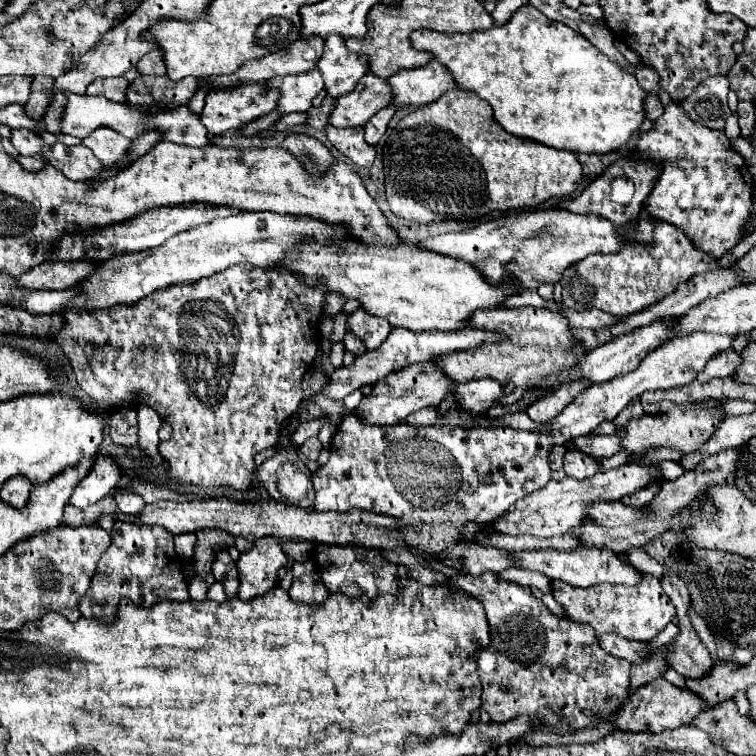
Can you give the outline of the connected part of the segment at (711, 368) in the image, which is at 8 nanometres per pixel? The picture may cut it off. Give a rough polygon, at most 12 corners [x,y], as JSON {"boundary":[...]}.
{"boundary":[[719,353],[699,373],[699,383],[733,377],[743,359]]}

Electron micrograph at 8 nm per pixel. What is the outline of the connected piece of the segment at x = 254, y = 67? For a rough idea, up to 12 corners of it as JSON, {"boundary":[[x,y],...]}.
{"boundary":[[323,37],[297,39],[287,49],[245,63],[211,87],[263,83],[317,65]]}

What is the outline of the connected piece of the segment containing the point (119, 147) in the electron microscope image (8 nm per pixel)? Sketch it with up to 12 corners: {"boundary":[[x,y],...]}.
{"boundary":[[111,129],[83,139],[103,165],[129,167],[131,141]]}

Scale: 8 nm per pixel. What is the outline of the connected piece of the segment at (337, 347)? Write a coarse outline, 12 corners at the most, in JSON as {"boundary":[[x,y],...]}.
{"boundary":[[333,343],[329,349],[329,361],[341,367],[345,345]]}

